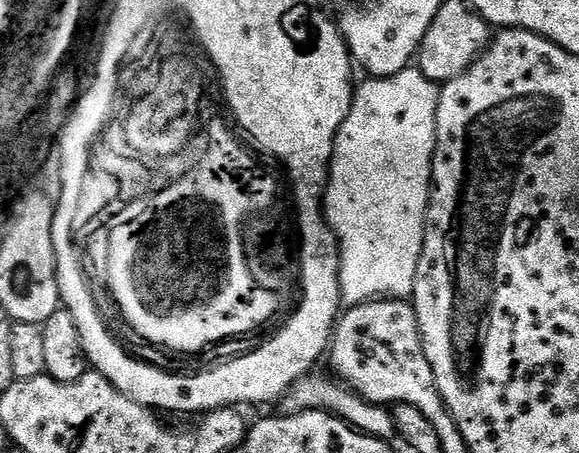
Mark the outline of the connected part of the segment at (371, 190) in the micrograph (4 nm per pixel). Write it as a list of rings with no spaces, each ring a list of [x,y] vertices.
[[[418,67],[403,69],[393,77],[365,80],[365,85],[357,84],[352,94],[352,106],[342,123],[332,148],[332,164],[328,170],[328,188],[324,190],[323,211],[328,226],[336,235],[340,246],[340,300],[345,306],[362,305],[367,301],[381,299],[408,299],[412,296],[414,279],[418,271],[418,259],[424,246],[424,220],[428,217],[428,202],[432,192],[432,156],[436,150],[436,112],[441,86],[426,79]]]

